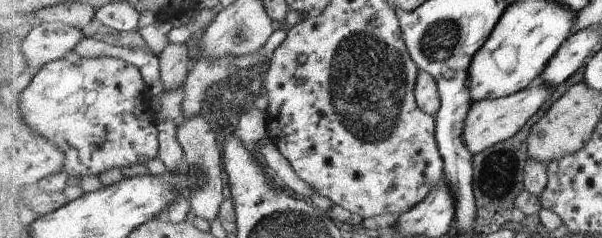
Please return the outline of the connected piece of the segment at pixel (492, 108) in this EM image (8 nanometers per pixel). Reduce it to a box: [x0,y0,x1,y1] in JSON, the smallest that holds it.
[462,83,551,153]

